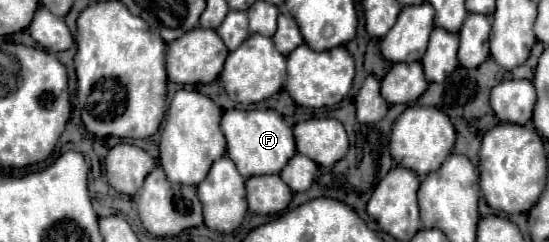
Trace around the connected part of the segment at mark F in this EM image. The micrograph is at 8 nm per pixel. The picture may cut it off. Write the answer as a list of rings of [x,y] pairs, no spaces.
[[[227,110],[221,118],[221,130],[227,138],[227,156],[245,178],[257,174],[279,174],[287,160],[295,156],[293,130],[275,110]]]

